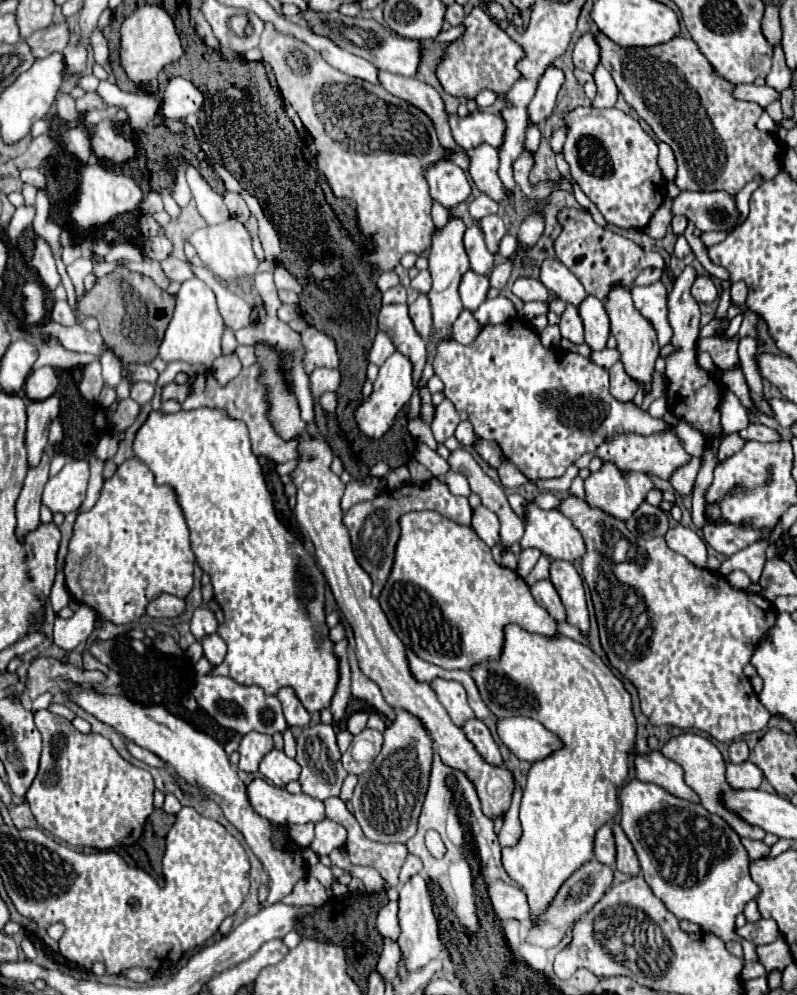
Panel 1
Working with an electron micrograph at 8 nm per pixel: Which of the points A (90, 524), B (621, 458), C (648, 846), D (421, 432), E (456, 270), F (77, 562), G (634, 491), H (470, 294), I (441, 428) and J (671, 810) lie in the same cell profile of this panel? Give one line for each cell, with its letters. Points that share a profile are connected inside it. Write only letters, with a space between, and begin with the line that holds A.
A F
B
C J
D
E
G
H
I

